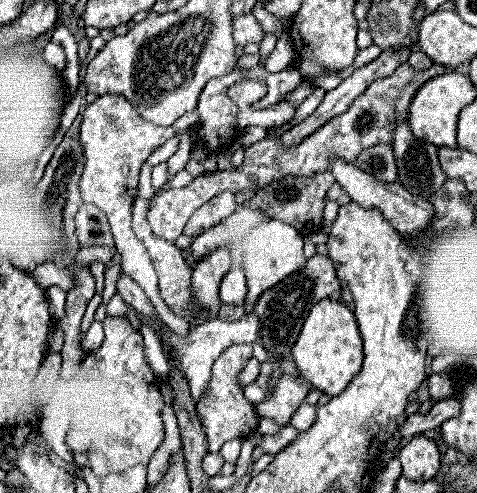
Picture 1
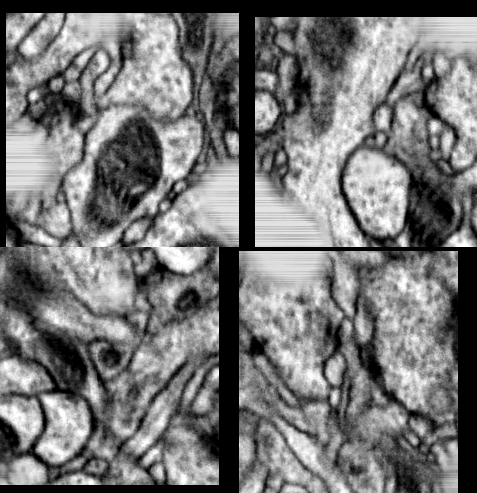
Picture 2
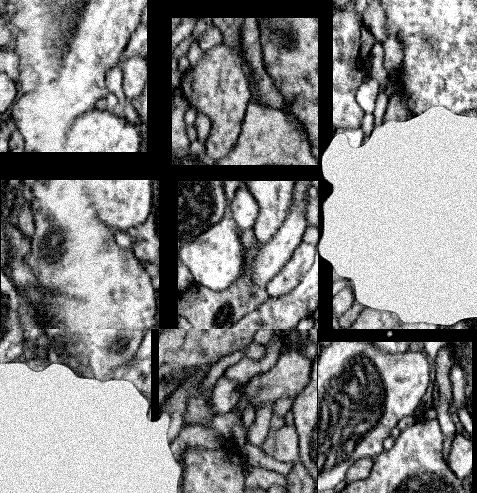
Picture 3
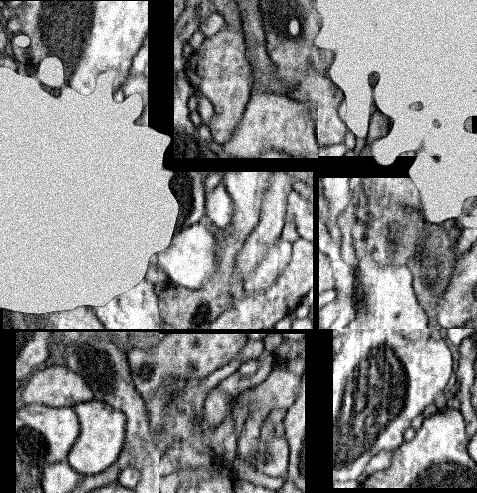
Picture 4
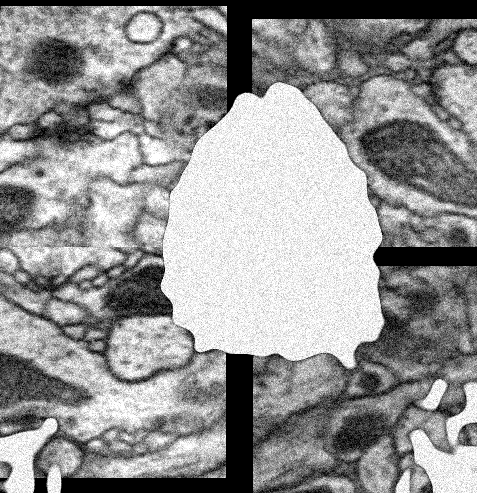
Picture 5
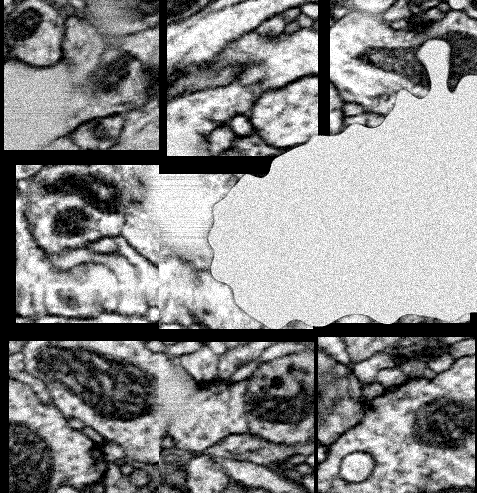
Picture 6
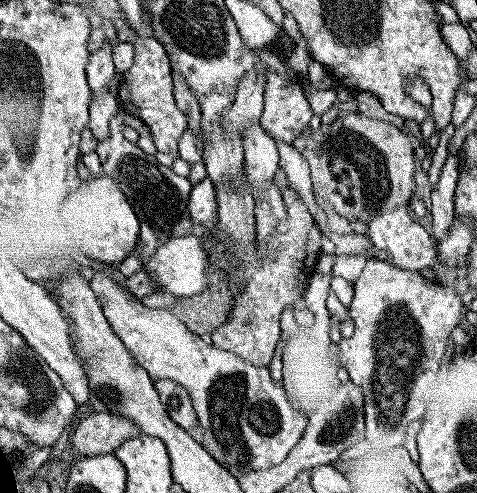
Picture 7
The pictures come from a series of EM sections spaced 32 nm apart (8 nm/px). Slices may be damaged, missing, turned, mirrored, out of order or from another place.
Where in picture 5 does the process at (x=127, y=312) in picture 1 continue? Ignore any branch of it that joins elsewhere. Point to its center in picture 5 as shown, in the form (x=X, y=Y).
(x=156, y=151)

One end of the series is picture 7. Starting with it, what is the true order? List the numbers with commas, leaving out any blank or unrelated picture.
7, 6, 5, 4, 3, 2, 1

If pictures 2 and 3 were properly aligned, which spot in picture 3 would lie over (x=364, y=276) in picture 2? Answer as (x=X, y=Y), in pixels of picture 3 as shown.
(x=396, y=1)

